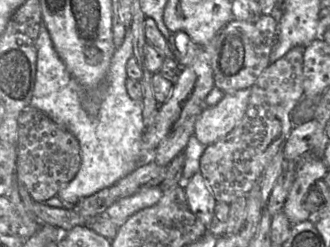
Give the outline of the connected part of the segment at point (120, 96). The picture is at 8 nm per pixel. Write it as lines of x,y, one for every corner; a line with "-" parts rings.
42,23
37,39
35,83
29,105
71,132
79,142
81,157
76,176
56,196
44,202
48,206
73,208
80,199
114,185
140,164
142,136
146,127
142,100
131,99
126,89
126,64
132,56
133,35
130,26
126,28
123,43
115,49
103,83
96,92
89,92
69,73
53,46
48,29

